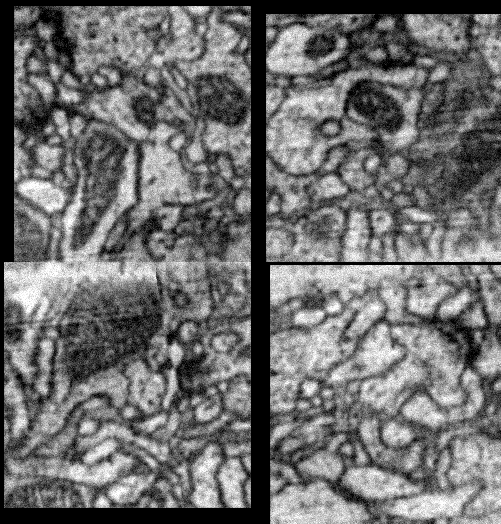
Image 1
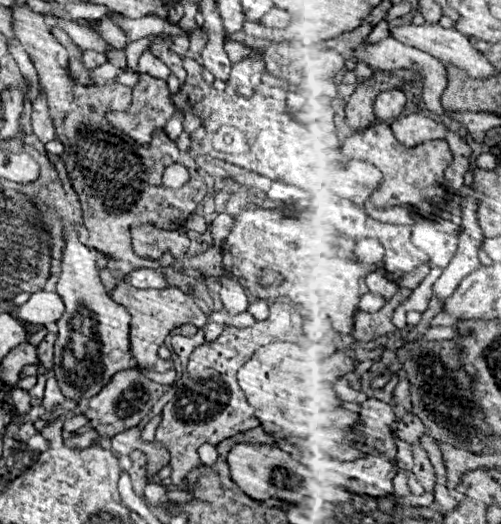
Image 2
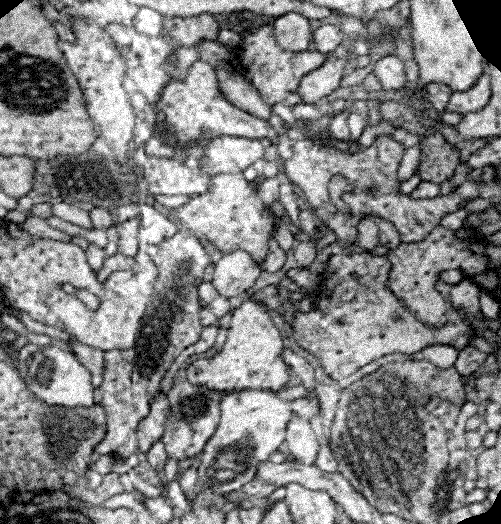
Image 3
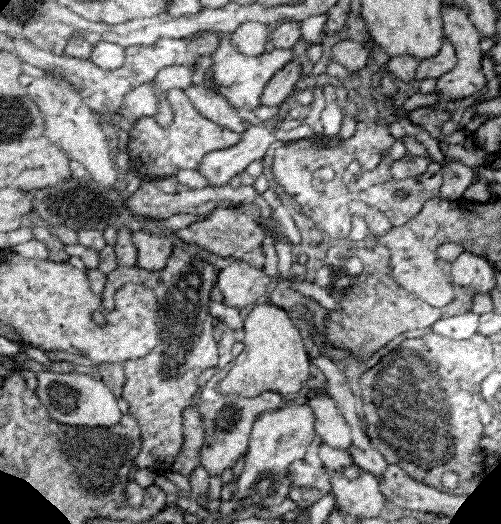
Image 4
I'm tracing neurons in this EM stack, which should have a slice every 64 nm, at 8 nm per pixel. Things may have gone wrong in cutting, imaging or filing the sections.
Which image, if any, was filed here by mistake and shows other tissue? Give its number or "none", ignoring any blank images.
none

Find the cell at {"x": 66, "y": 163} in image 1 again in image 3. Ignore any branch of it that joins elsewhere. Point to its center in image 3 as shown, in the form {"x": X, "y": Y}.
{"x": 258, "y": 486}

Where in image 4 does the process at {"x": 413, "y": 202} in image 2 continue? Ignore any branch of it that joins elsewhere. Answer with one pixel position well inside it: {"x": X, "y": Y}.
{"x": 240, "y": 79}

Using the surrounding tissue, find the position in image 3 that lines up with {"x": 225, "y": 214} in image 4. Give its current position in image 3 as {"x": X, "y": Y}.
{"x": 235, "y": 198}

